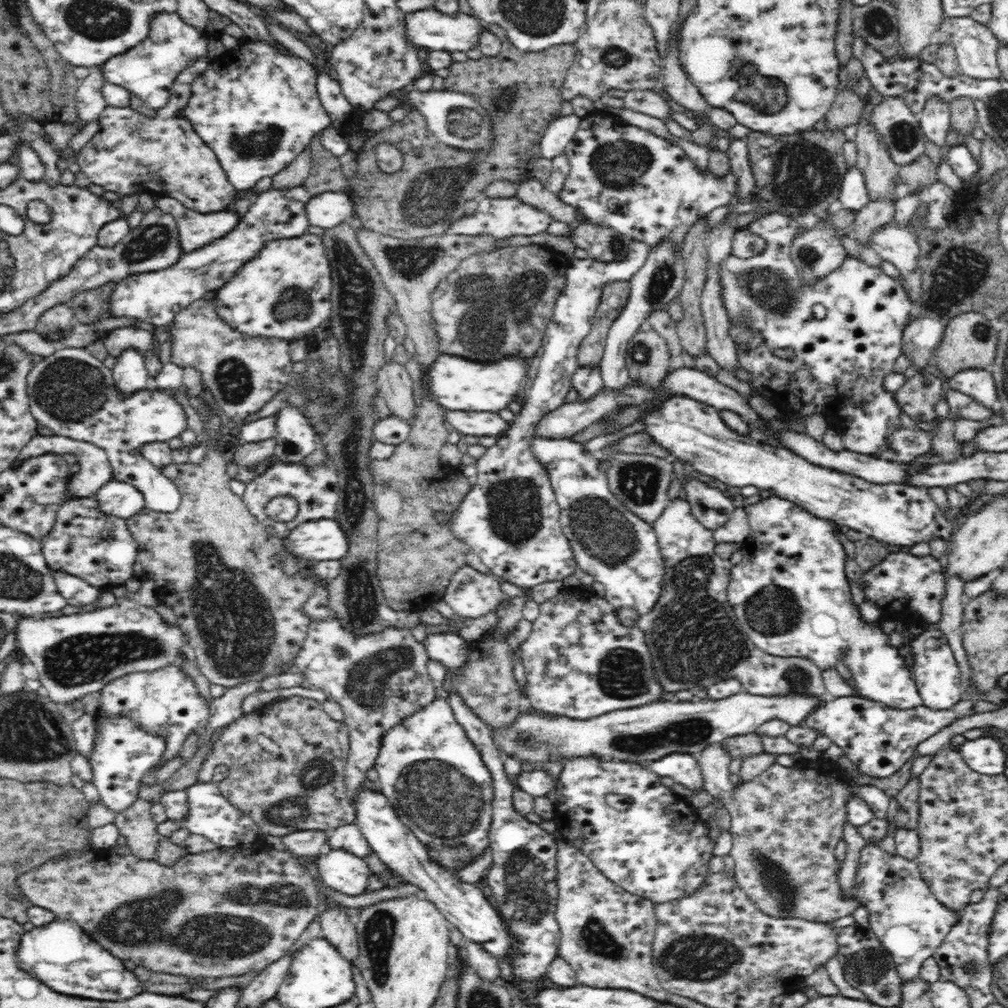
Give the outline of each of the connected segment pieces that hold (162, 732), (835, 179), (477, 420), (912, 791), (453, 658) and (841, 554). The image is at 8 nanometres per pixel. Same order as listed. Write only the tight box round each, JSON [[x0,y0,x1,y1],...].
[[96,664,210,764],[744,128,847,219],[446,409,510,436],[892,778,920,829],[424,633,470,671],[727,494,922,710]]

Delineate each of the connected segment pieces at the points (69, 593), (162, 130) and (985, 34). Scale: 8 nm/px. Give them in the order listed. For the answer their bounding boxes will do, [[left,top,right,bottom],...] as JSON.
[[51,570,101,611],[75,55,239,214],[935,17,1001,79]]

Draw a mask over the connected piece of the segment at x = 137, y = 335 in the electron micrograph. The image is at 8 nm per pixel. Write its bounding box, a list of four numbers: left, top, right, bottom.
[101,327,153,357]

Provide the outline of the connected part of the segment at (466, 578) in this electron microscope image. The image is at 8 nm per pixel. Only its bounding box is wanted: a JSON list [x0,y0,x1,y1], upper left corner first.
[441,564,511,619]

